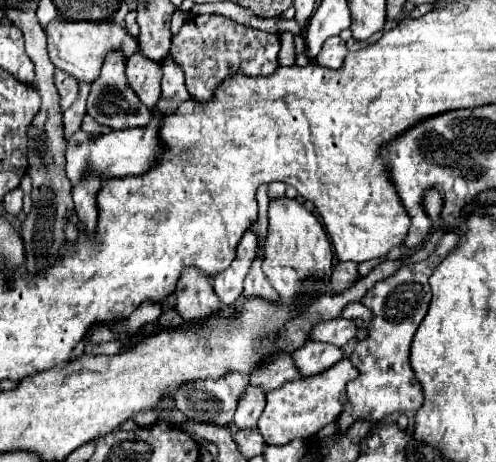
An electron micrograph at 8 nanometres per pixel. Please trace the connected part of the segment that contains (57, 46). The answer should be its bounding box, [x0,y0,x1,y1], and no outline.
[44,16,138,82]

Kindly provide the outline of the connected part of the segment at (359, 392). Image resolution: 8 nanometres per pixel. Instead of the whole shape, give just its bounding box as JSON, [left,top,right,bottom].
[336,232,460,436]

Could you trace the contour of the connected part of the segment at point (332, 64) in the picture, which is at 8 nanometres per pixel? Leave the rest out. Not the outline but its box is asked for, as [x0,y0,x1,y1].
[316,36,348,68]

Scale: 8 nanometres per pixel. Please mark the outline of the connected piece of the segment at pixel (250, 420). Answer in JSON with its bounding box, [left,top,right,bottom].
[234,386,264,430]

